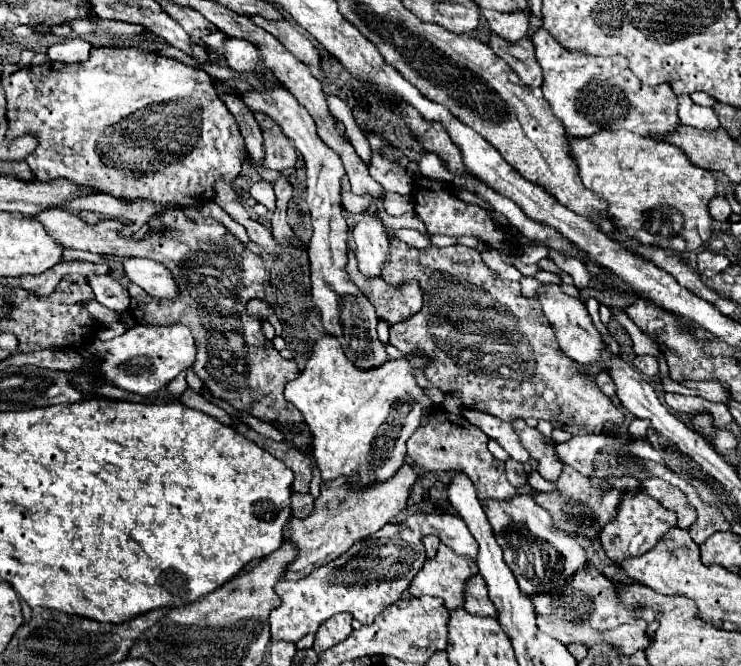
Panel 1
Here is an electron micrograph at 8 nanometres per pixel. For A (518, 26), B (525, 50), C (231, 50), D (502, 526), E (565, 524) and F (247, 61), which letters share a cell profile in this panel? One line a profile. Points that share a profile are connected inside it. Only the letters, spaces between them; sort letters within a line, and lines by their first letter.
A
B
C F
D
E

